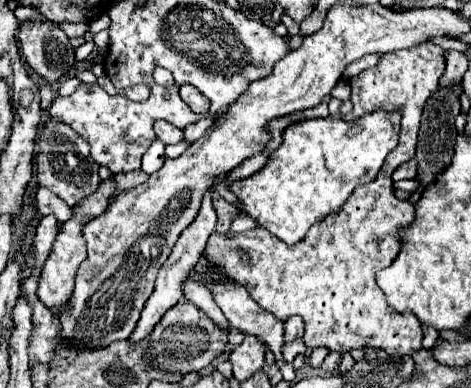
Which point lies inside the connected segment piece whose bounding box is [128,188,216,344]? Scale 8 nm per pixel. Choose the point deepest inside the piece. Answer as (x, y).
(190, 245)

